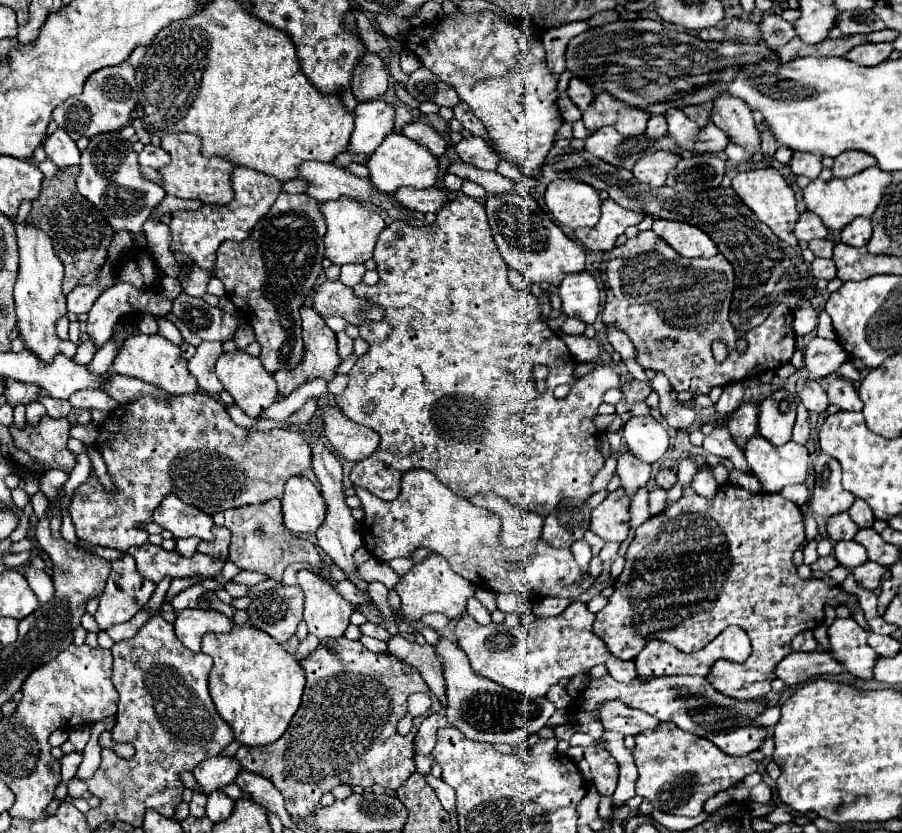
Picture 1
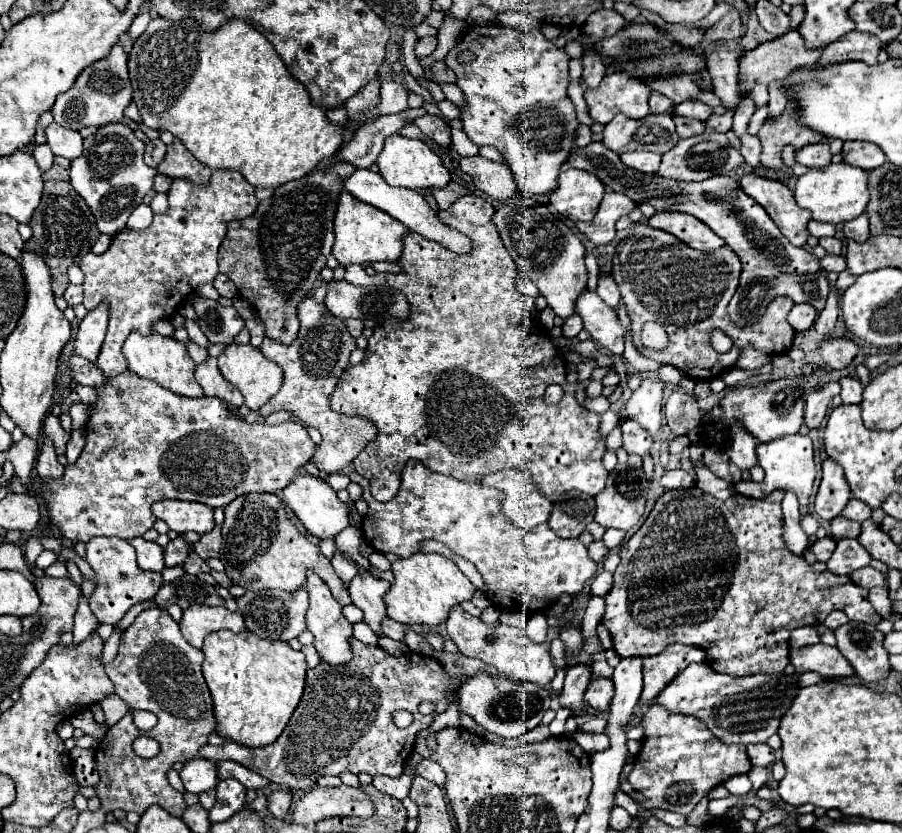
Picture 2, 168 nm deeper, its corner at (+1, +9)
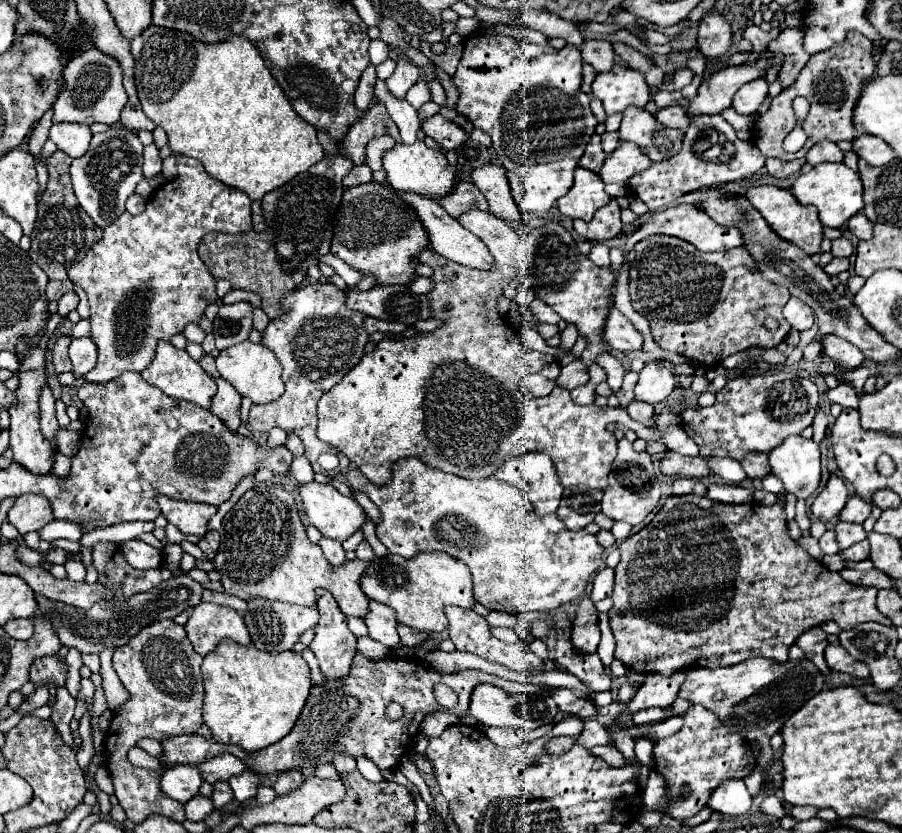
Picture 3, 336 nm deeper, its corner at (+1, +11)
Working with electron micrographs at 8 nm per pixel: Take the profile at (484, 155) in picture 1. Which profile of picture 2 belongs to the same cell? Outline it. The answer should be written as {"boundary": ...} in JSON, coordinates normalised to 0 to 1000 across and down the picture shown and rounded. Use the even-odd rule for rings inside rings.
{"boundary":[[[501,156],[501,173],[510,187],[528,187],[530,175],[517,163],[514,156]]]}

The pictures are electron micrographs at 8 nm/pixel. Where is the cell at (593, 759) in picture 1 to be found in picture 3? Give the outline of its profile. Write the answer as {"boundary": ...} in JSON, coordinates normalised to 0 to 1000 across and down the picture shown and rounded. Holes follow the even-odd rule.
{"boundary":[[[650,864],[650,874],[641,884],[639,891],[647,898],[656,898],[656,896],[674,893],[674,888],[676,888],[676,881],[674,881],[672,872],[667,872],[663,864]]]}

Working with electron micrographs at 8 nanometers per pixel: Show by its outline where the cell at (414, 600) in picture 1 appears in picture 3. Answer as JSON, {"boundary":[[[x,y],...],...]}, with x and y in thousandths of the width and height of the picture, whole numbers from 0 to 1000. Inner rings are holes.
{"boundary":[[[470,663],[457,672],[448,672],[439,665],[417,667],[399,691],[399,703],[410,720],[437,730],[443,749],[466,759],[490,759],[497,752],[492,727],[525,727],[523,691],[519,679],[492,663]]]}

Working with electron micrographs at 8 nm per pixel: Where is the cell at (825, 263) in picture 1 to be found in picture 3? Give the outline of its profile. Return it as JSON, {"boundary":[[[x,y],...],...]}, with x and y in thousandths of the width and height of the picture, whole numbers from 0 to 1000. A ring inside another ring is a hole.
{"boundary":[[[925,310],[925,312],[914,322],[914,327],[916,327],[918,331],[929,331],[929,329],[936,327],[936,324],[942,324],[942,312],[940,312],[940,310]]]}

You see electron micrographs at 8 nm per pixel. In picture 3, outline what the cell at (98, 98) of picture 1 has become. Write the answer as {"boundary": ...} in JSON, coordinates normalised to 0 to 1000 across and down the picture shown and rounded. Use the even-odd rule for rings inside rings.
{"boundary":[[[106,58],[93,60],[89,67],[82,67],[71,82],[71,108],[58,125],[60,130],[60,149],[64,146],[93,146],[93,149],[129,149],[133,144],[133,134],[140,127],[140,108],[135,103],[133,77],[122,67],[115,67]]]}

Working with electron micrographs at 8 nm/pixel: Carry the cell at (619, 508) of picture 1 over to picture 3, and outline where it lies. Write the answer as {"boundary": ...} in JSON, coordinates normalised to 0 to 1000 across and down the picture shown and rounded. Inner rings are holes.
{"boundary":[[[694,526],[685,531],[685,547],[678,555],[676,569],[674,569],[674,583],[670,586],[667,598],[667,615],[681,624],[692,624],[701,631],[710,629],[732,603],[732,581],[727,562],[716,543],[705,543],[701,538],[701,531]]]}

